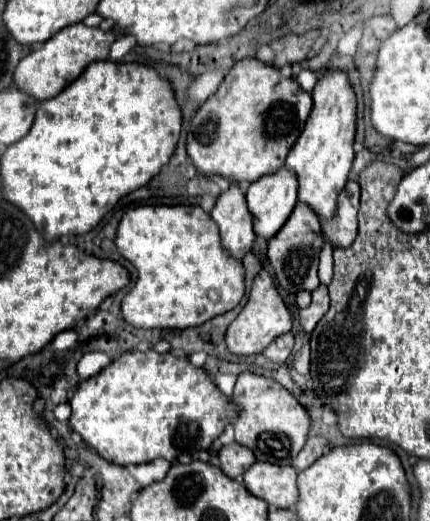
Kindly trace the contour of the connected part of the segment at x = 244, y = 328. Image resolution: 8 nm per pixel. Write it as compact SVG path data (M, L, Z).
M259 271L257 277L253 279L251 285L251 293L249 299L245 303L245 307L241 309L241 313L237 315L237 319L229 325L227 333L225 333L225 343L227 349L233 355L257 355L261 353L273 339L277 339L279 335L291 331L291 315L283 303L283 299L279 297L277 287L271 281L271 275L267 271Z

